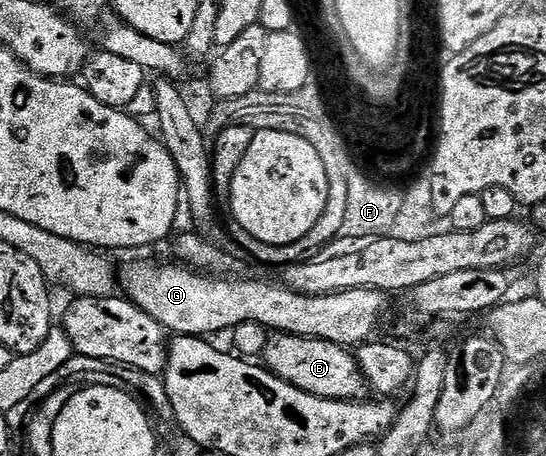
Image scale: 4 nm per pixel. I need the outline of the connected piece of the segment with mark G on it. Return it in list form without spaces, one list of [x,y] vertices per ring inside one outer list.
[[[135,262],[132,266],[122,267],[121,290],[136,306],[148,313],[153,320],[175,336],[212,336],[222,330],[234,331],[235,327],[246,322],[256,322],[268,332],[292,334],[298,338],[316,338],[332,342],[338,346],[358,348],[372,337],[375,325],[387,310],[388,295],[381,290],[346,290],[341,294],[309,296],[298,294],[288,285],[273,286],[269,282],[235,282],[220,280],[215,276],[198,273],[182,264],[158,266],[155,262]]]

